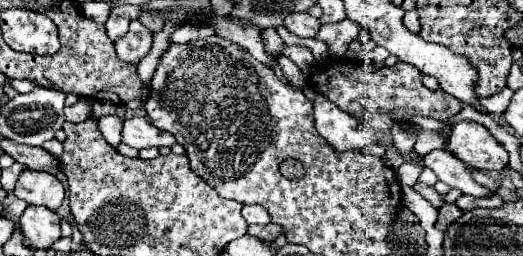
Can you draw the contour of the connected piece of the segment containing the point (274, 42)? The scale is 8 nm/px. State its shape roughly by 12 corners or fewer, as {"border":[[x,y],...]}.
{"border":[[274,28],[261,31],[265,51],[277,57],[286,44]]}

